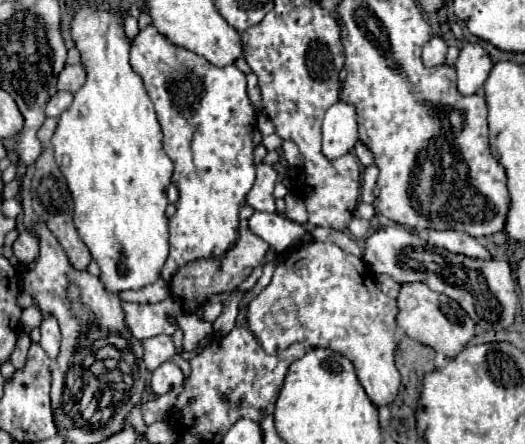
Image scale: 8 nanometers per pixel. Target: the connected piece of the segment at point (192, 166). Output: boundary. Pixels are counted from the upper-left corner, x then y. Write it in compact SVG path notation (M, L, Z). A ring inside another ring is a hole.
M152 24L140 30L140 34L132 40L130 64L142 76L146 92L154 102L158 122L164 132L164 152L174 162L172 182L180 192L180 198L176 202L176 214L168 220L170 254L162 268L162 278L170 280L172 274L186 262L192 262L196 258L216 258L236 242L238 212L246 198L246 192L254 184L256 174L252 144L252 124L256 124L256 118L246 94L246 76L234 64L218 68L206 58L172 44Z

